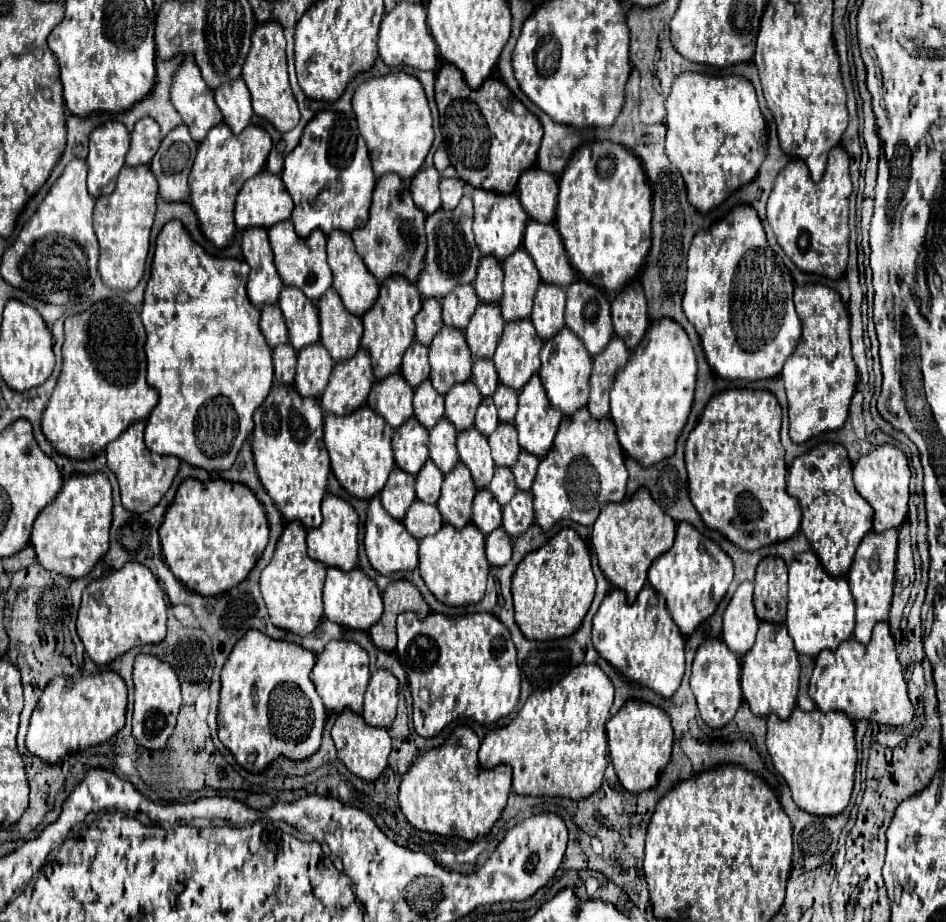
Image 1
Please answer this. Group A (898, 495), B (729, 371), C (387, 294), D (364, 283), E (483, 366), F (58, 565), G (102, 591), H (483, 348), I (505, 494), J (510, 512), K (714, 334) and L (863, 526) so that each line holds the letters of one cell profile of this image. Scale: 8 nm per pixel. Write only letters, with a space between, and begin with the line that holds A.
A
B K
C
D
E
F
G
H
I
J
L

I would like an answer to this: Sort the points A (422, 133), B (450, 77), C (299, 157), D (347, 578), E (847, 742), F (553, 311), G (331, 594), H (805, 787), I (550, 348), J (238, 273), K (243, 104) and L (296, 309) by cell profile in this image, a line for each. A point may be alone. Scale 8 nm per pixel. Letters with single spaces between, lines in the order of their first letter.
A
B
C
D G
E H
F
I
J
K
L

